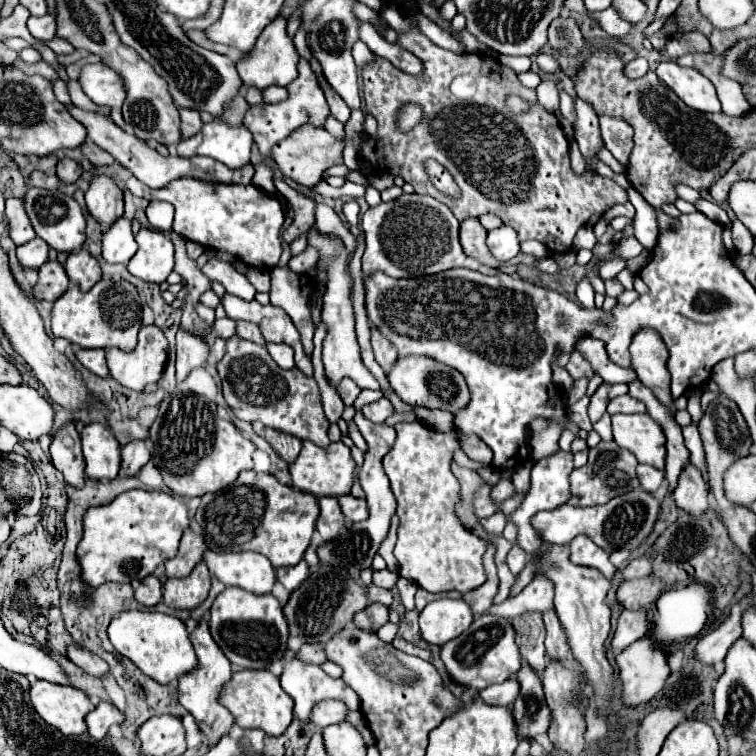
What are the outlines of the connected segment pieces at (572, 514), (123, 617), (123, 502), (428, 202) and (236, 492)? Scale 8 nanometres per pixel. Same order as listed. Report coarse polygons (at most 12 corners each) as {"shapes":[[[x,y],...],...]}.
{"shapes":[[[636,488],[602,506],[562,504],[532,524],[544,542],[584,534],[614,552],[638,548],[660,502]],[[120,612],[114,648],[160,684],[196,668],[176,616]],[[130,490],[88,508],[84,584],[142,580],[174,558],[188,508]],[[402,194],[362,214],[362,272],[414,278],[466,266],[452,210]],[[272,474],[204,494],[210,550],[302,560],[320,508]]]}

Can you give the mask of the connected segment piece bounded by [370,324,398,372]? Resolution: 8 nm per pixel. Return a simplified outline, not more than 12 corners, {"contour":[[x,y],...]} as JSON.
{"contour":[[374,324],[372,348],[376,362],[388,372],[398,358],[394,344]]}

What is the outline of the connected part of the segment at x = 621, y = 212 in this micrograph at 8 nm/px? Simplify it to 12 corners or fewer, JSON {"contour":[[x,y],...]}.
{"contour":[[630,200],[626,204],[614,204],[604,214],[606,220],[616,216],[634,216]]}

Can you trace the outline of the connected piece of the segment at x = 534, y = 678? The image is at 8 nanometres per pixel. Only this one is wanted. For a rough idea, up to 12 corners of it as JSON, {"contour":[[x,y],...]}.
{"contour":[[524,662],[514,720],[520,738],[550,726],[540,676]]}

